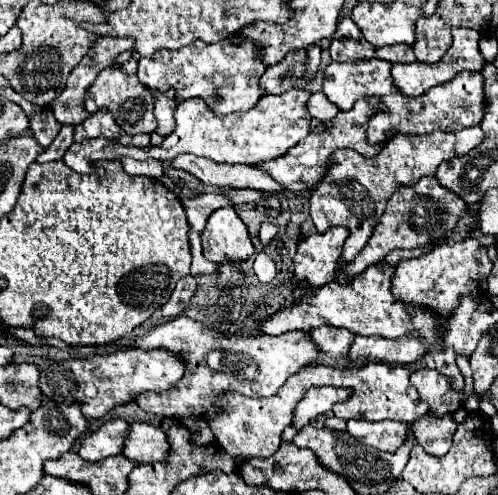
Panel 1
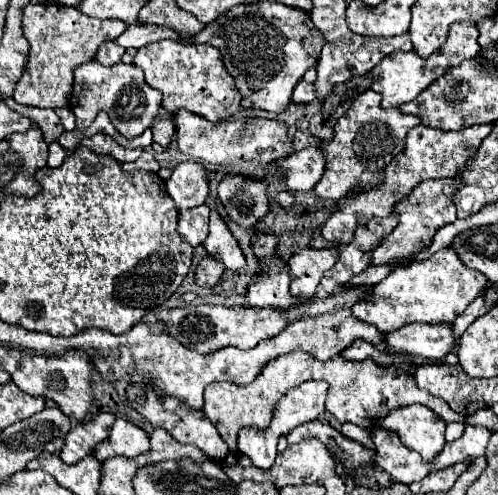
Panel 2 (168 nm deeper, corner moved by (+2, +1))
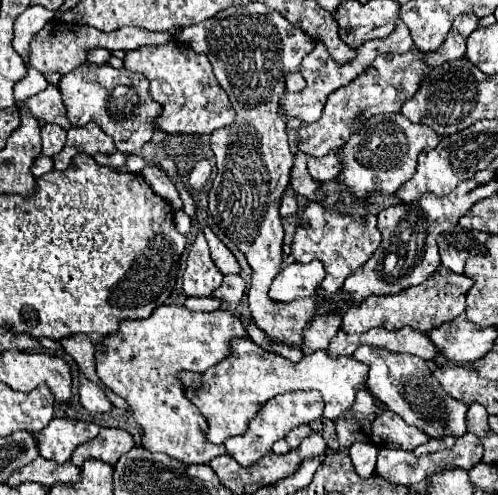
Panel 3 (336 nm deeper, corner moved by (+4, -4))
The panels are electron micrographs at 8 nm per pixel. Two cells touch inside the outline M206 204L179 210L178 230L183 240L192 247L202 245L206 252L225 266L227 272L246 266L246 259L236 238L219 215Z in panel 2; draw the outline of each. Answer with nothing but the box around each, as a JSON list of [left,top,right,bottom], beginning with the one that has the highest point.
[[178,204,210,247],[202,210,246,272]]

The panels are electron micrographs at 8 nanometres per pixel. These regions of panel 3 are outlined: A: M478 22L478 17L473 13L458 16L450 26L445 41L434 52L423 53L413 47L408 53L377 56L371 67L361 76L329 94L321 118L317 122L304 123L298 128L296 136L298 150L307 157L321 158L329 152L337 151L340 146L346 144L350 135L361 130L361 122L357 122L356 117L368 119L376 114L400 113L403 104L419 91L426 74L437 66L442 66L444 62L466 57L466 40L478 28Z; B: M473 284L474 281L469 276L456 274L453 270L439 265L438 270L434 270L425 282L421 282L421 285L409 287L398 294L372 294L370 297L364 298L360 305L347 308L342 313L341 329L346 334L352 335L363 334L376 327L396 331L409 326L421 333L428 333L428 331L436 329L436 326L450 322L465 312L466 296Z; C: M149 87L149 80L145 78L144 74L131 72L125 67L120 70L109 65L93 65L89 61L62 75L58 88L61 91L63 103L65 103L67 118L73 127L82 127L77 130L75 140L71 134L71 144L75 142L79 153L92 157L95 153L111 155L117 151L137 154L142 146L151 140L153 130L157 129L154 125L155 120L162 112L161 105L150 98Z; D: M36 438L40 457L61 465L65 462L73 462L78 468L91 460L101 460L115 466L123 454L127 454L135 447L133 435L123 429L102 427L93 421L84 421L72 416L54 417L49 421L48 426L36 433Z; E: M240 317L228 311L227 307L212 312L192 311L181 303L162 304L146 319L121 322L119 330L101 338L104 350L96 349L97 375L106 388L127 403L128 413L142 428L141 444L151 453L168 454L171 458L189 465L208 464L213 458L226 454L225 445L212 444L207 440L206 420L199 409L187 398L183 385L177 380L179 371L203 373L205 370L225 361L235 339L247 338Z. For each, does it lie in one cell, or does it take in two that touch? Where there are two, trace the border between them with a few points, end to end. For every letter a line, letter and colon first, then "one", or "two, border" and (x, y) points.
A: one
B: one
C: two, border (82, 127), (89, 121), (93, 121), (114, 141), (117, 150)
D: two, border (102, 427), (95, 437), (81, 443), (72, 452), (70, 461)
E: one

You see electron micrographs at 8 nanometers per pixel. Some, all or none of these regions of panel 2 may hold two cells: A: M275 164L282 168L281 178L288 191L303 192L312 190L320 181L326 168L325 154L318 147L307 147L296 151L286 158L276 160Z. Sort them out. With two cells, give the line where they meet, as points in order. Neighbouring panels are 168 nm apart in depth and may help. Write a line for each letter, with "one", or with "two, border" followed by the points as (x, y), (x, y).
A: one

